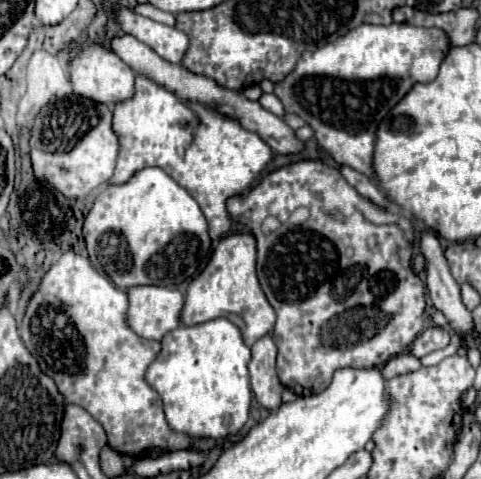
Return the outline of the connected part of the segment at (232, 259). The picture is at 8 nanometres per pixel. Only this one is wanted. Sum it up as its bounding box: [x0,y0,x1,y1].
[181,232,275,346]

